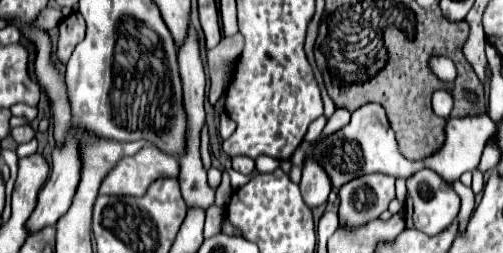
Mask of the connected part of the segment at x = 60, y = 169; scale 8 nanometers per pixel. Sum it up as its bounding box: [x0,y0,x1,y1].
[27,136,81,234]

